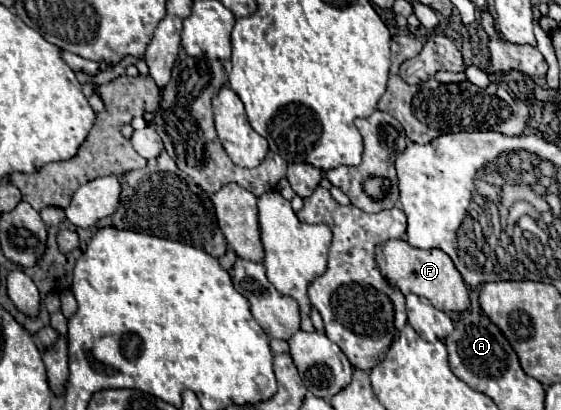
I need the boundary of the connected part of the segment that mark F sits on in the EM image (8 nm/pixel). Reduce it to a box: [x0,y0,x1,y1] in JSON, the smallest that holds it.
[377,241,469,311]

